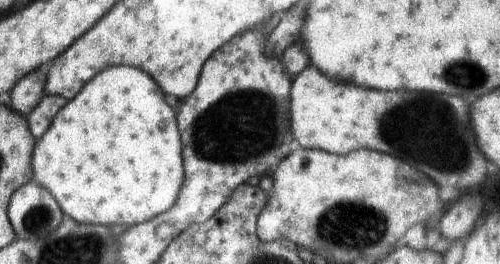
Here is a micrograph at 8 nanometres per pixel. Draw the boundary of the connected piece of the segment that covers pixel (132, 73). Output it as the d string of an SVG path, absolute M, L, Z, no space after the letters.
M109 66L60 109L50 128L35 143L32 170L34 182L52 194L64 216L77 223L131 227L174 206L186 174L177 113L164 97L164 91L146 72L130 66Z

